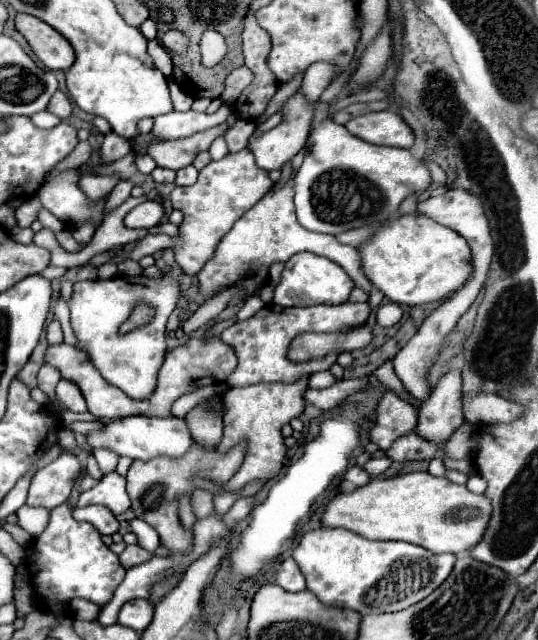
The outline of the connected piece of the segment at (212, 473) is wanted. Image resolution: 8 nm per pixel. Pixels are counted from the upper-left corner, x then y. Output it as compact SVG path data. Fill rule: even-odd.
M196 442L192 444L190 452L184 454L182 458L154 458L148 462L134 460L128 474L126 474L126 484L128 484L128 494L132 500L132 510L138 518L146 520L150 526L156 528L160 534L160 542L172 550L172 554L182 554L188 552L192 546L192 530L184 530L180 520L178 520L178 498L182 494L192 494L196 486L190 482L190 476L200 476L210 482L226 482L236 474L240 468L240 462L244 458L244 446L238 444L226 454L206 452L202 450Z

